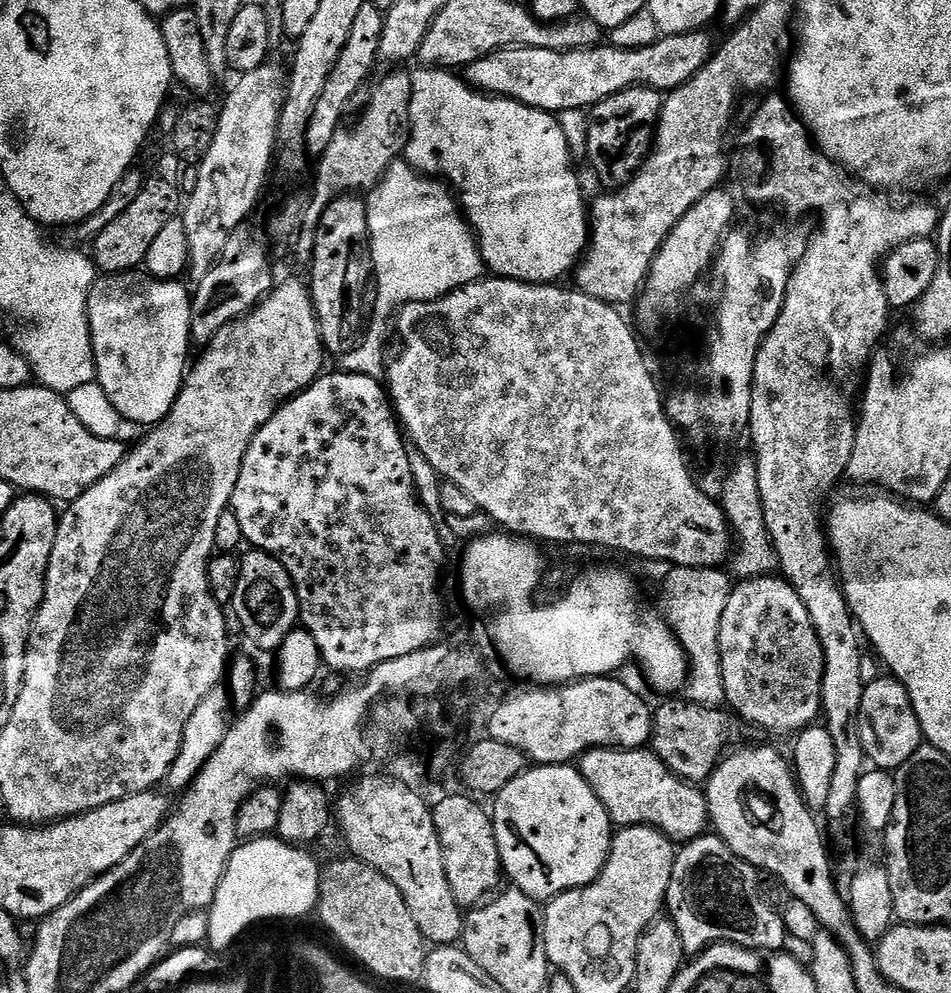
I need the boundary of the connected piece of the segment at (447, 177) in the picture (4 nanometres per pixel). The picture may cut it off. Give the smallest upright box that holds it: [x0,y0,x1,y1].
[406,66,590,284]

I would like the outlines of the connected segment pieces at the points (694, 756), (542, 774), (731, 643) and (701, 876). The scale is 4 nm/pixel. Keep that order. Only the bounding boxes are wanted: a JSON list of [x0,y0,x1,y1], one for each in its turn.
[[651,698,741,785],[490,764,614,902],[719,577,825,734],[666,834,790,954]]

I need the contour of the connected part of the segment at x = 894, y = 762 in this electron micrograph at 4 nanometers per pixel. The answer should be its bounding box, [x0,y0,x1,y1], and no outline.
[860,674,925,770]

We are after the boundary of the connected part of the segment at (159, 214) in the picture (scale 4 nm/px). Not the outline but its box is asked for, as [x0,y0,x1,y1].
[90,150,182,274]

